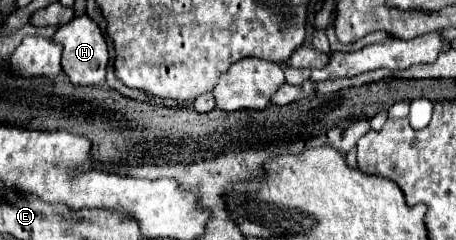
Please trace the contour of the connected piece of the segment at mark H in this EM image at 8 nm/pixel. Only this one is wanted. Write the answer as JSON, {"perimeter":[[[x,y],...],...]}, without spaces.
{"perimeter":[[[77,16],[71,22],[57,28],[53,34],[53,40],[63,46],[63,72],[71,78],[73,84],[103,84],[105,82],[105,70],[109,62],[107,54],[107,42],[99,30],[99,26],[89,16]]]}

